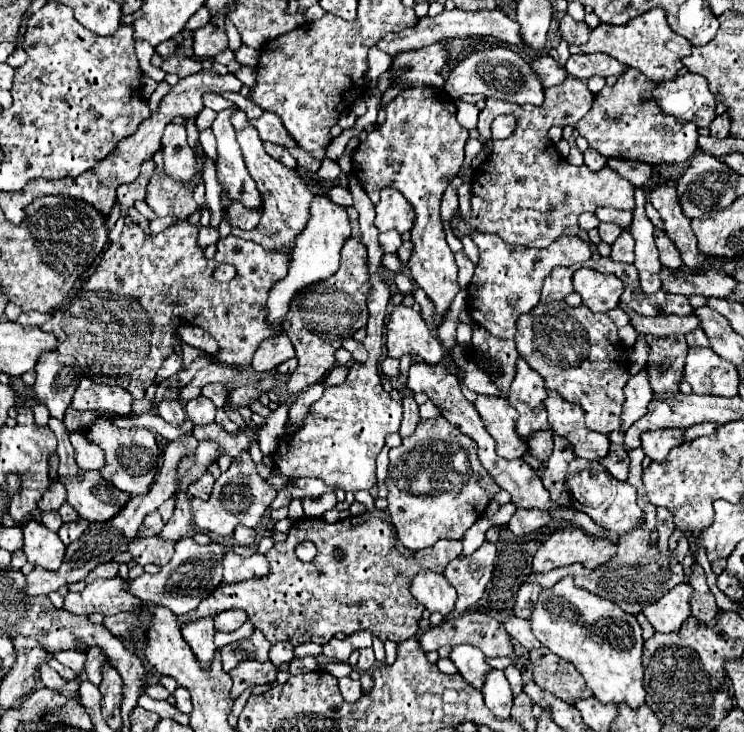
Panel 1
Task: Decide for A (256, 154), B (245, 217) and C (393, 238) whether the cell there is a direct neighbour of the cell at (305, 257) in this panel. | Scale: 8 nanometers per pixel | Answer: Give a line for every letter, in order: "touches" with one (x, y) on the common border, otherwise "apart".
A: touches (305, 223)
B: apart
C: apart

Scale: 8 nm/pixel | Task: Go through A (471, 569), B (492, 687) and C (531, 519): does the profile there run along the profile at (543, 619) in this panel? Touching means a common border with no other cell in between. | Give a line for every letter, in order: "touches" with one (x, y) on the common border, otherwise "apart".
A: apart
B: apart
C: apart

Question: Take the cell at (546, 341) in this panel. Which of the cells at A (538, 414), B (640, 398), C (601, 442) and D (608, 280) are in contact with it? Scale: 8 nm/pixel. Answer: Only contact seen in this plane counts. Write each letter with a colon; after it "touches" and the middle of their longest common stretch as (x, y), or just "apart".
A: touches (535, 370)
B: touches (624, 402)
C: touches (581, 408)
D: touches (594, 310)

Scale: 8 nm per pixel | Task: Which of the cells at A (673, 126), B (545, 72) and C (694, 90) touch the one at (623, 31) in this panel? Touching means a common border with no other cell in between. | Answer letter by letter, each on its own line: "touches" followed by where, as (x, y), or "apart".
A: touches (644, 74)
B: apart
C: touches (669, 79)

